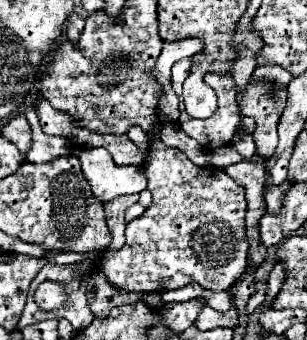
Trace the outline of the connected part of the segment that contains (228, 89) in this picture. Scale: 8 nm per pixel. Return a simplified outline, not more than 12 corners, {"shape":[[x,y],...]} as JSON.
{"shape":[[207,73],[219,97],[215,117],[193,119],[179,105],[179,125],[203,149],[231,141],[239,125],[229,73]]}

